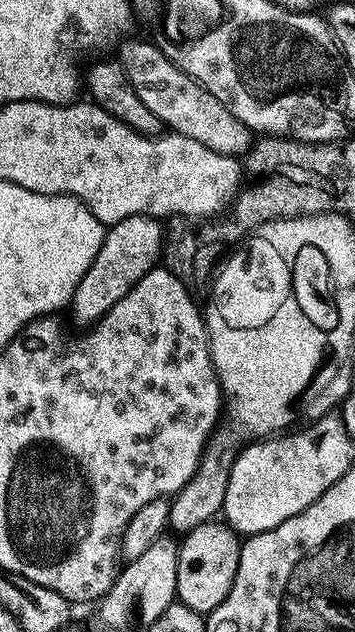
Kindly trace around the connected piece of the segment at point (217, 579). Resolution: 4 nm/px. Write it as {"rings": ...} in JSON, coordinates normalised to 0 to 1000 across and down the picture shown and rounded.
{"rings":[[[606,821],[577,824],[510,851],[501,862],[499,949],[541,967],[586,973],[654,935],[676,891],[682,856],[645,831]]]}

